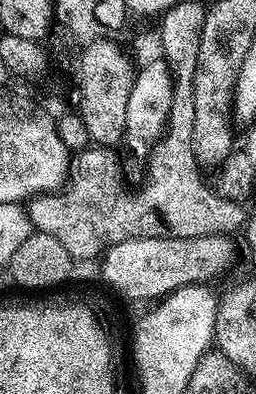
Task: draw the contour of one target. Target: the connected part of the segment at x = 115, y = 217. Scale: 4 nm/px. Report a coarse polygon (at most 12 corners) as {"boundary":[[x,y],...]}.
{"boundary":[[186,135],[150,148],[140,188],[111,146],[26,205],[76,261],[138,236],[240,231]]}

